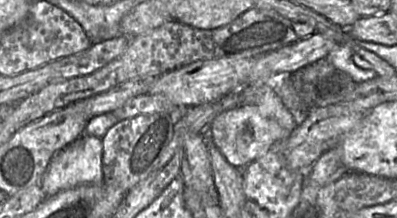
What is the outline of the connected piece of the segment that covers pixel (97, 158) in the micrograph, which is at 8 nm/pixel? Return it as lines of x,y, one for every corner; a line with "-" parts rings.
88,134
57,151
40,181
46,197
80,184
103,184
102,157
102,138

